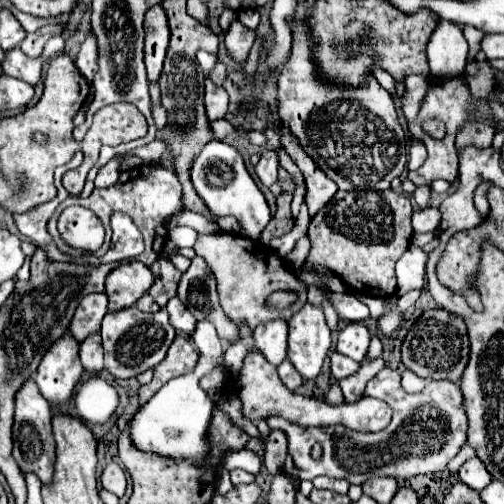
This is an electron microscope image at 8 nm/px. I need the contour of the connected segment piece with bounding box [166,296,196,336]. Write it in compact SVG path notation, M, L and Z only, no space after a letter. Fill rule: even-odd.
M174 296L174 298L170 298L170 302L166 304L166 312L170 314L170 324L176 328L176 330L180 330L180 332L184 332L184 334L192 334L194 332L194 322L196 322L196 318L186 310L186 306L182 306L182 302Z

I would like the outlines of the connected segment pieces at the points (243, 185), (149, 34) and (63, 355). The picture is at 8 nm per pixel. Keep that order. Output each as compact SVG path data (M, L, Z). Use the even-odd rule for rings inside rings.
M208 142L190 166L190 180L192 180L194 190L204 200L206 208L210 210L210 214L214 218L236 216L240 220L242 228L248 230L248 238L252 238L252 240L260 238L260 232L270 222L272 214L270 214L264 194L260 192L260 188L248 174L244 160L236 148L232 148L226 142Z
M156 4L146 12L144 26L146 26L144 62L146 62L146 70L148 70L148 80L152 84L156 84L160 78L160 72L162 72L162 64L164 64L166 48L168 48L168 38L170 38L168 18L166 18L162 4Z
M66 332L60 342L54 342L54 346L44 354L38 372L36 372L36 384L40 388L40 394L48 400L52 412L62 410L76 384L82 378L82 364L78 358L78 344L70 334Z

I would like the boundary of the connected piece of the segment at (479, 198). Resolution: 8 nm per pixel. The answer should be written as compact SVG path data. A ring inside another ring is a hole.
M480 184L478 188L476 188L476 192L474 192L474 206L476 206L476 210L482 214L482 216L486 216L488 212L490 212L490 208L488 208L488 190L492 188L492 184Z

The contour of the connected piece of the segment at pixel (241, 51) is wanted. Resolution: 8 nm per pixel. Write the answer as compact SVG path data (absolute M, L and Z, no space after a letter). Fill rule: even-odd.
M234 20L226 34L226 48L228 48L230 56L236 62L244 62L248 58L252 44L254 44L254 30L248 30L238 20Z

